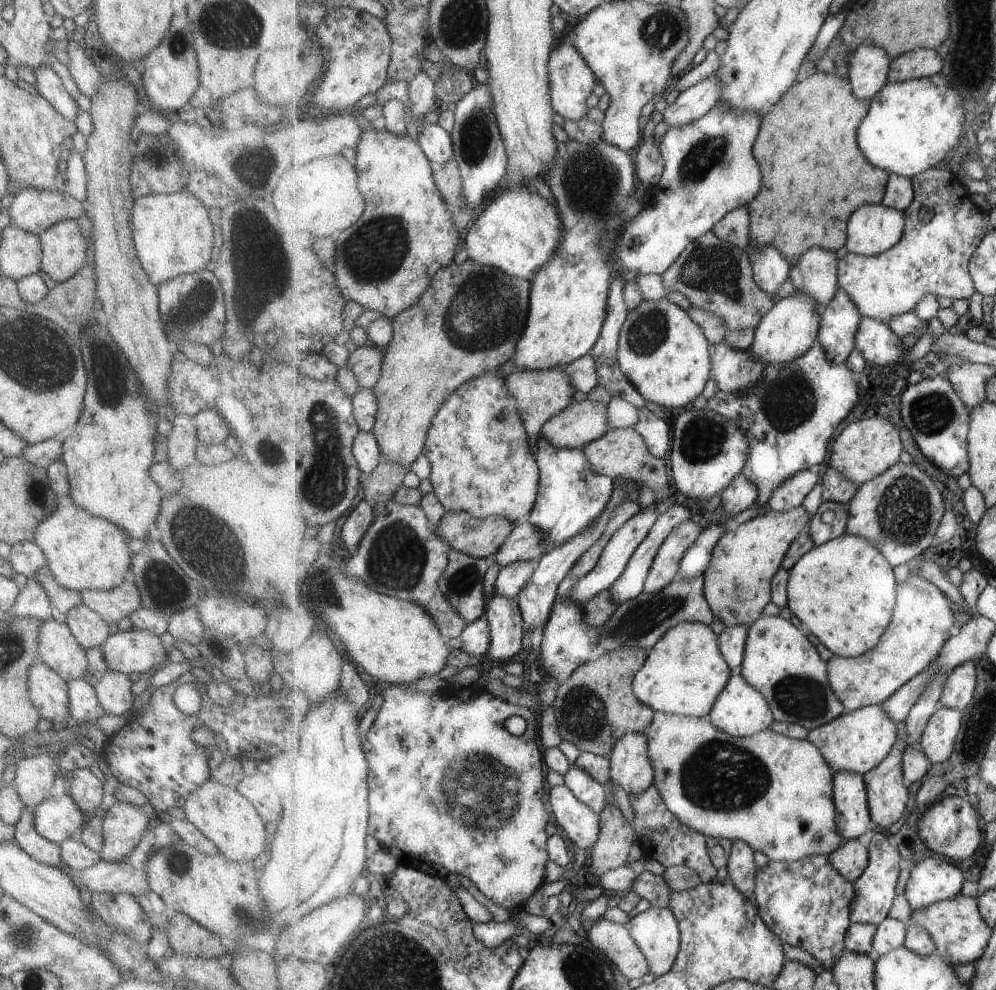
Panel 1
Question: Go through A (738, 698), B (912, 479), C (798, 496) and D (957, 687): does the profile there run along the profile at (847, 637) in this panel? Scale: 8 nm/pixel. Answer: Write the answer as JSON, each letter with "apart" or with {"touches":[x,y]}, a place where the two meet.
{"A":"apart","B":{"touches":[873,544]},"C":"apart","D":"apart"}

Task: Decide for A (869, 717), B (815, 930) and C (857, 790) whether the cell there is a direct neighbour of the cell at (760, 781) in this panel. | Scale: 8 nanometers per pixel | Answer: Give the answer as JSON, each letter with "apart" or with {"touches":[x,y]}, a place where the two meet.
{"A":{"touches":[822,755]},"B":{"touches":[799,859]},"C":{"touches":[836,809]}}

